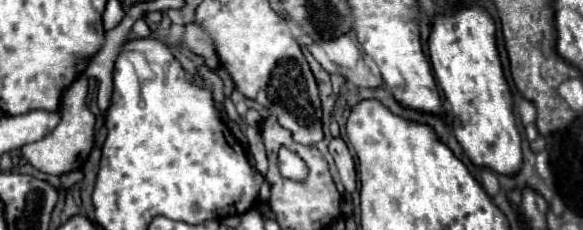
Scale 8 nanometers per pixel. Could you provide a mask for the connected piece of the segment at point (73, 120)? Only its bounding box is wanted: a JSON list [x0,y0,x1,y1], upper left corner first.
[21,78,95,174]

